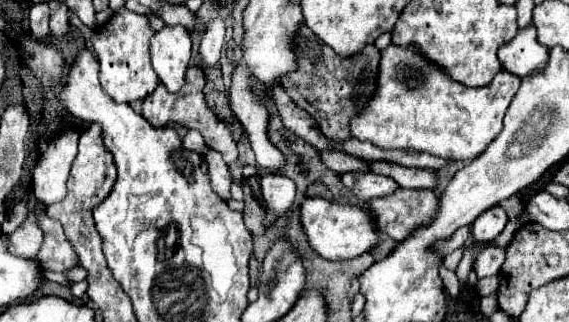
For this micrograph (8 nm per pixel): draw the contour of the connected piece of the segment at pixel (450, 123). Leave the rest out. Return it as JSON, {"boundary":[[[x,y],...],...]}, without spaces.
{"boundary":[[[389,45],[381,51],[379,61],[379,73],[377,73],[377,87],[371,95],[371,99],[359,109],[361,113],[351,117],[349,129],[351,137],[359,141],[371,141],[379,149],[413,149],[421,153],[429,153],[435,157],[447,157],[447,159],[475,159],[487,145],[501,133],[503,129],[503,117],[519,91],[521,77],[515,77],[513,73],[501,71],[495,75],[495,79],[485,87],[465,87],[457,81],[451,81],[443,69],[437,65],[431,65],[431,61],[423,61],[415,49],[405,49],[399,45]]]}

